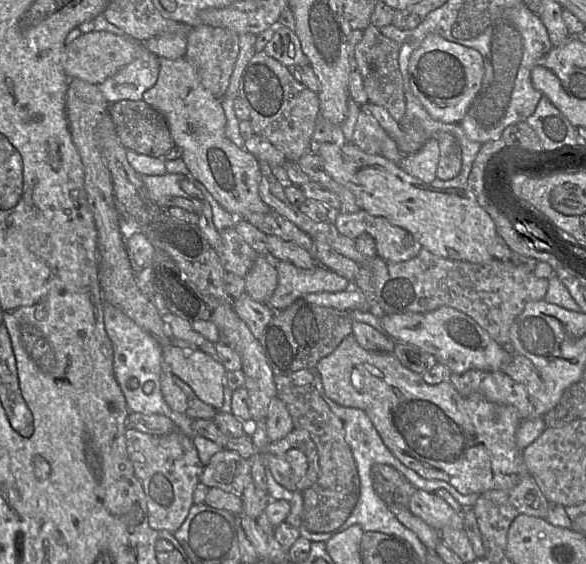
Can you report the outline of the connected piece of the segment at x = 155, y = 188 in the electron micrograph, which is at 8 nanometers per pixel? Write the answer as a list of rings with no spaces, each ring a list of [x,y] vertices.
[[[166,173],[164,175],[141,175],[151,201],[158,202],[162,196],[179,196],[190,199],[196,208],[196,213],[203,210],[203,202],[187,194],[181,188],[181,181],[186,176],[183,174]]]

